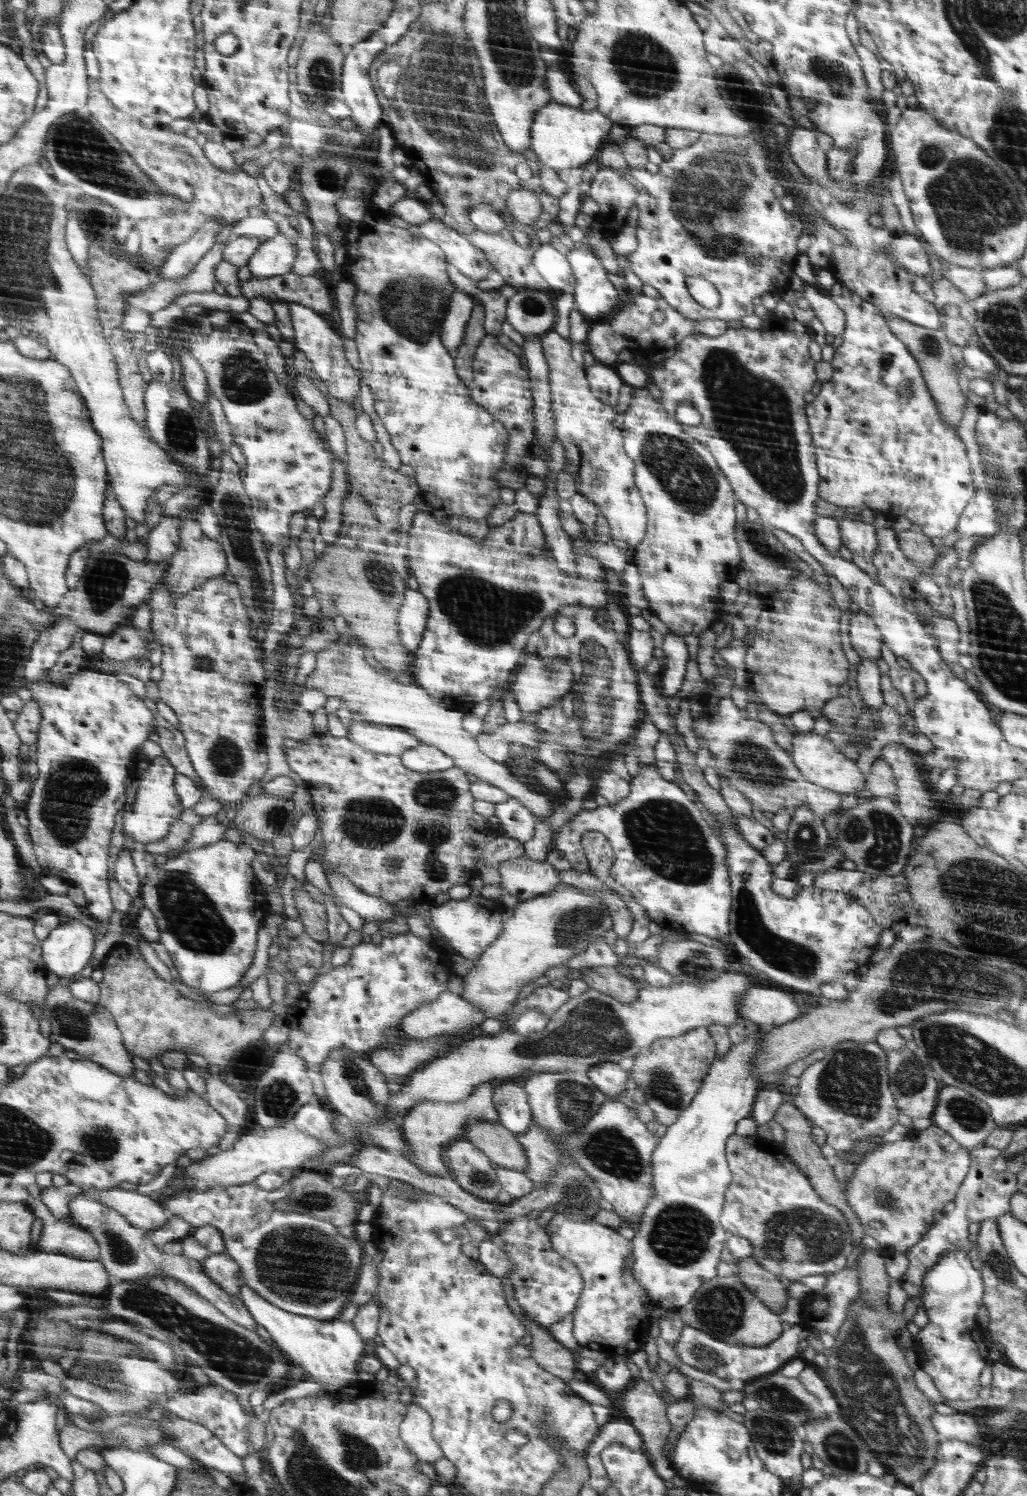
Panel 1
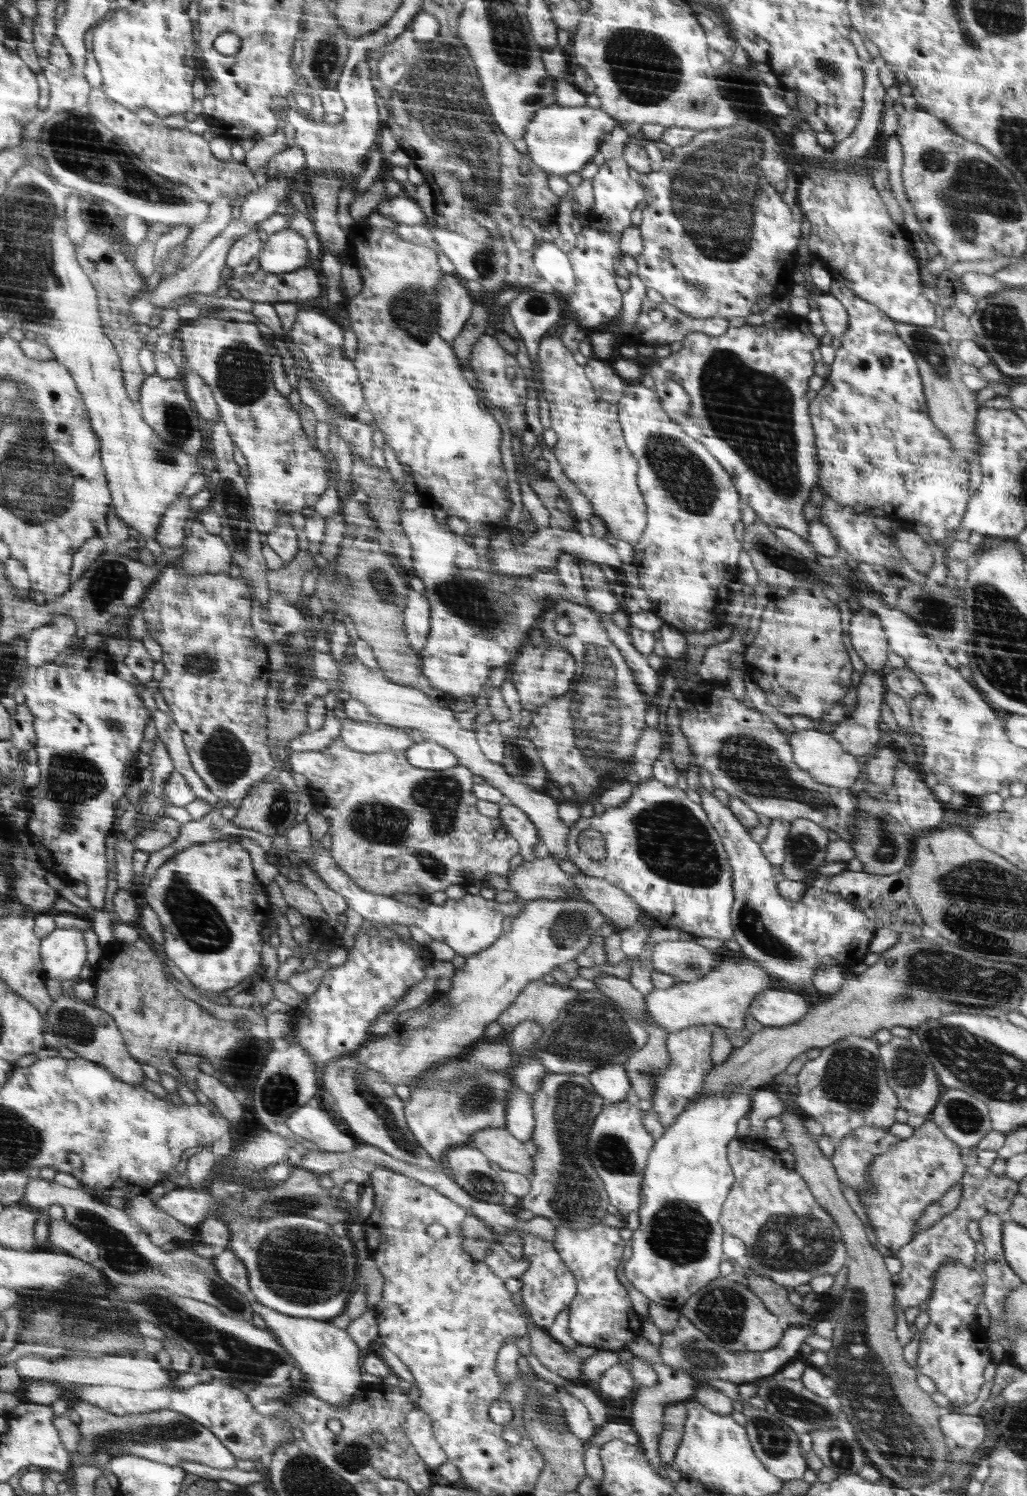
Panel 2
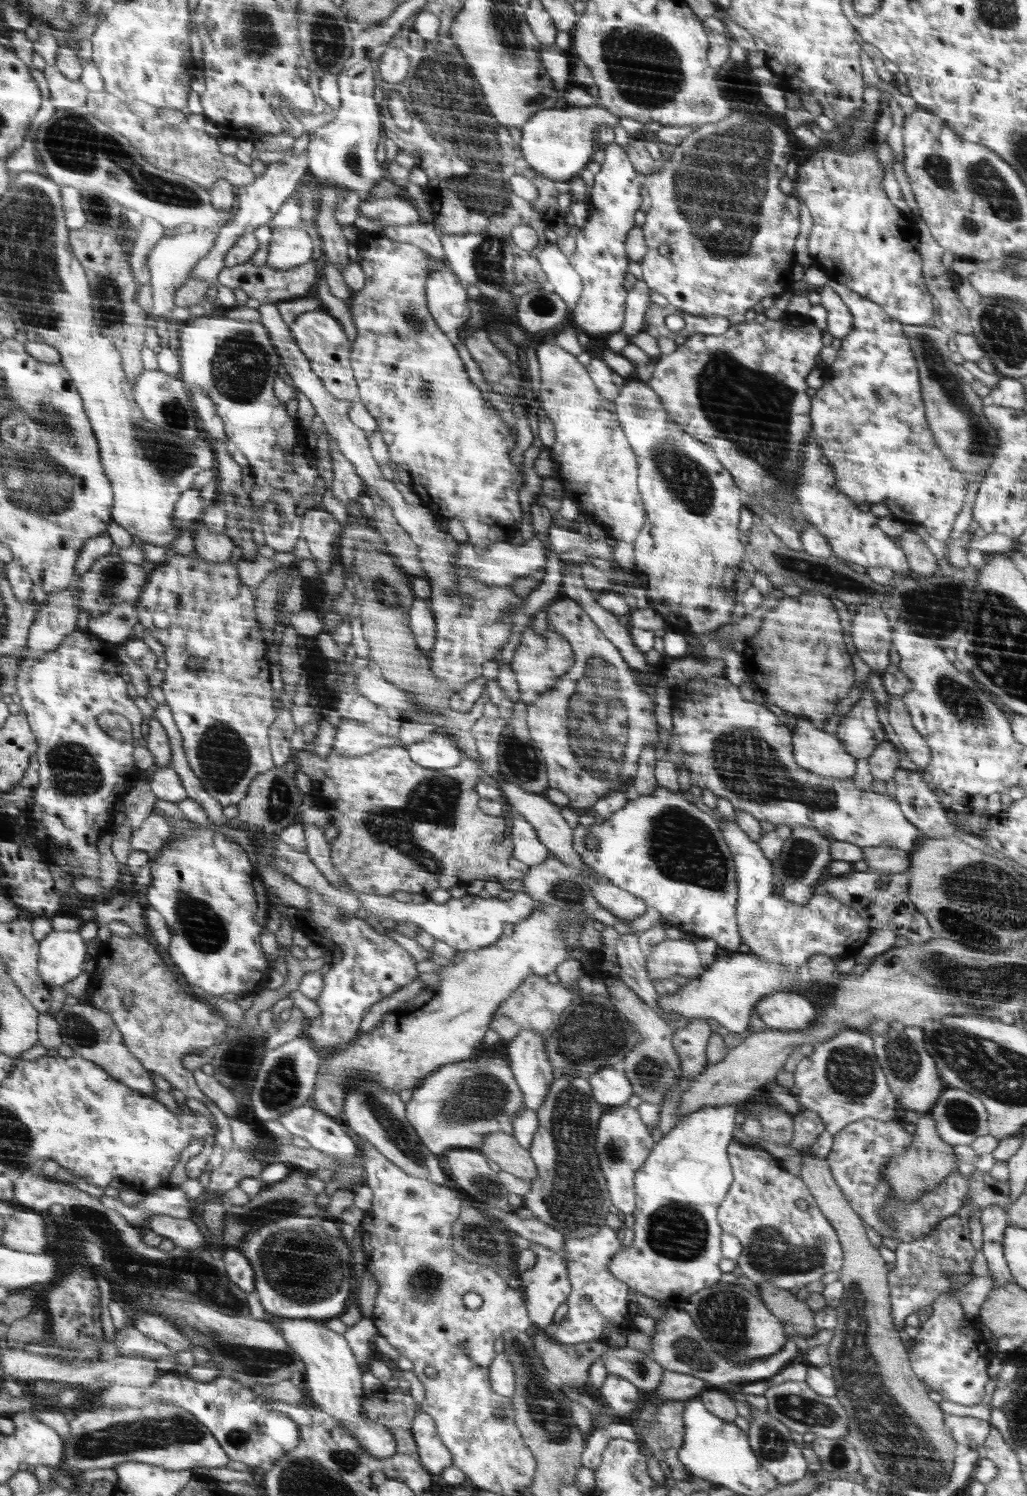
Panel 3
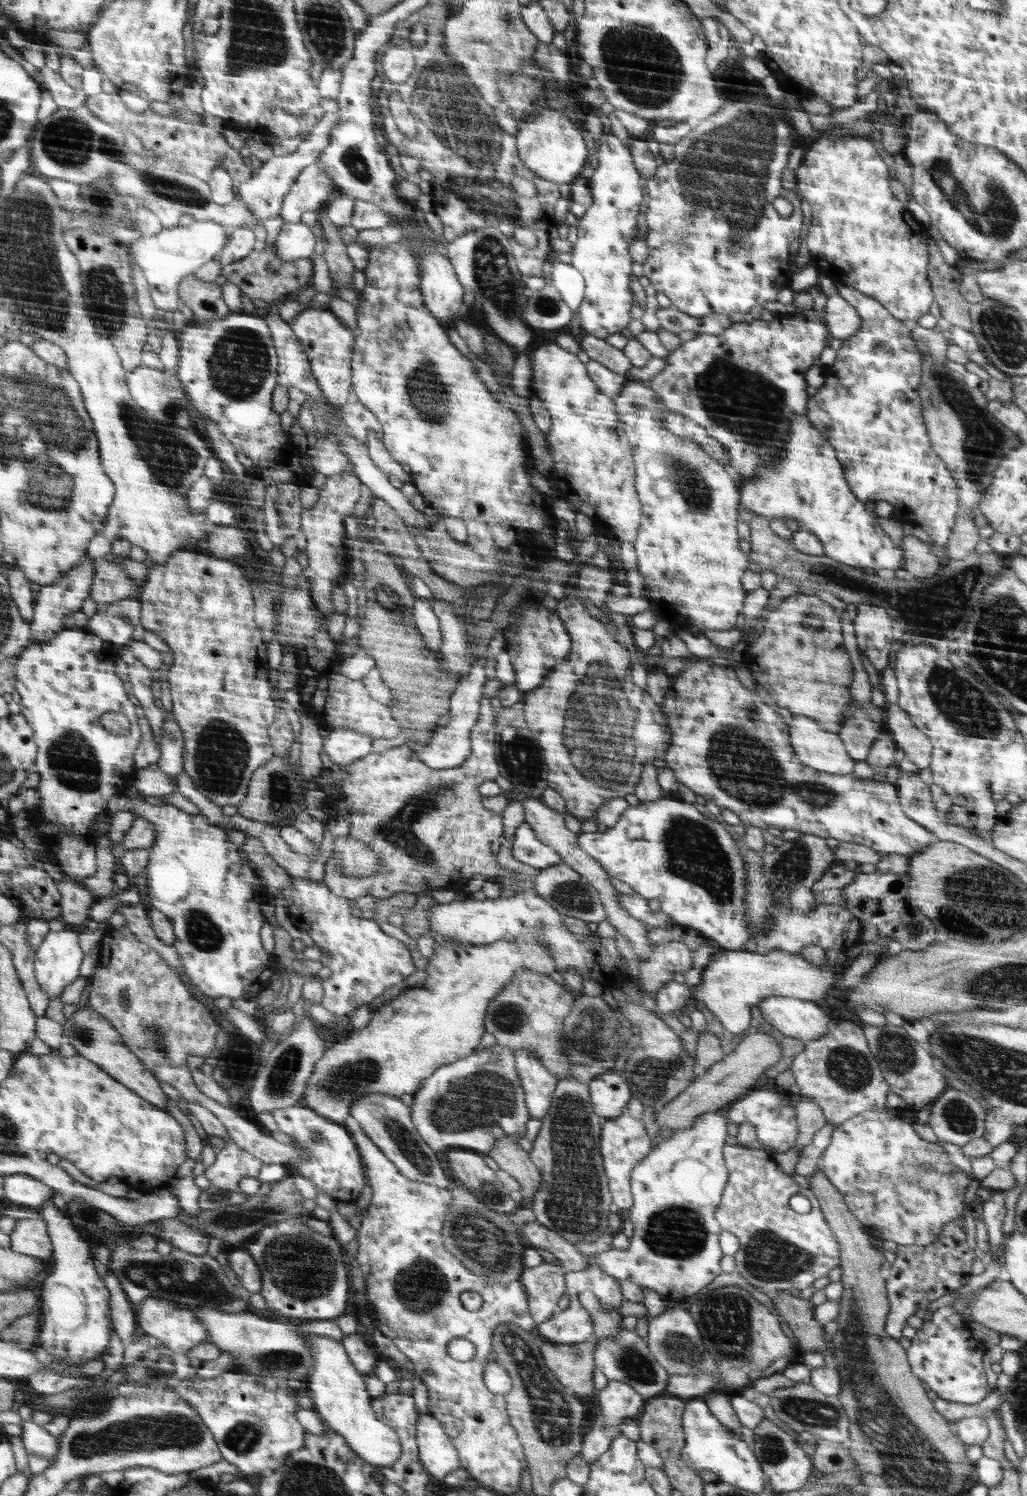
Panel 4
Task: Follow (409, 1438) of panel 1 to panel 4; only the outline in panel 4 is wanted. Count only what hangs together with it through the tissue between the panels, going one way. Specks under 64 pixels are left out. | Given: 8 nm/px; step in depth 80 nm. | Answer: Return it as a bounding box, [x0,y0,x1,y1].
[417,1413,459,1480]

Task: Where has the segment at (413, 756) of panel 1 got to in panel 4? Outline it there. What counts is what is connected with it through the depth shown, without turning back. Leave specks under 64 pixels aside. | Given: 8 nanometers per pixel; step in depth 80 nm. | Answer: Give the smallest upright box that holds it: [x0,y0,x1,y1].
[405,659,487,769]

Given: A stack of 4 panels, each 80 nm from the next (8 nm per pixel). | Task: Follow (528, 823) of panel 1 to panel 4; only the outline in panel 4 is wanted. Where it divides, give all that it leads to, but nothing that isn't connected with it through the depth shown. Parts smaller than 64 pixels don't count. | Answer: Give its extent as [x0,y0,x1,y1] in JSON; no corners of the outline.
[511,821,562,871]

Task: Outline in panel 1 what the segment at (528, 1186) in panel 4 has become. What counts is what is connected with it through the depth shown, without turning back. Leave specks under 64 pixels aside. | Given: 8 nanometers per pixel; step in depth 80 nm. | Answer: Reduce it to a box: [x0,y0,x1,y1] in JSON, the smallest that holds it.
[465,1121,528,1171]

